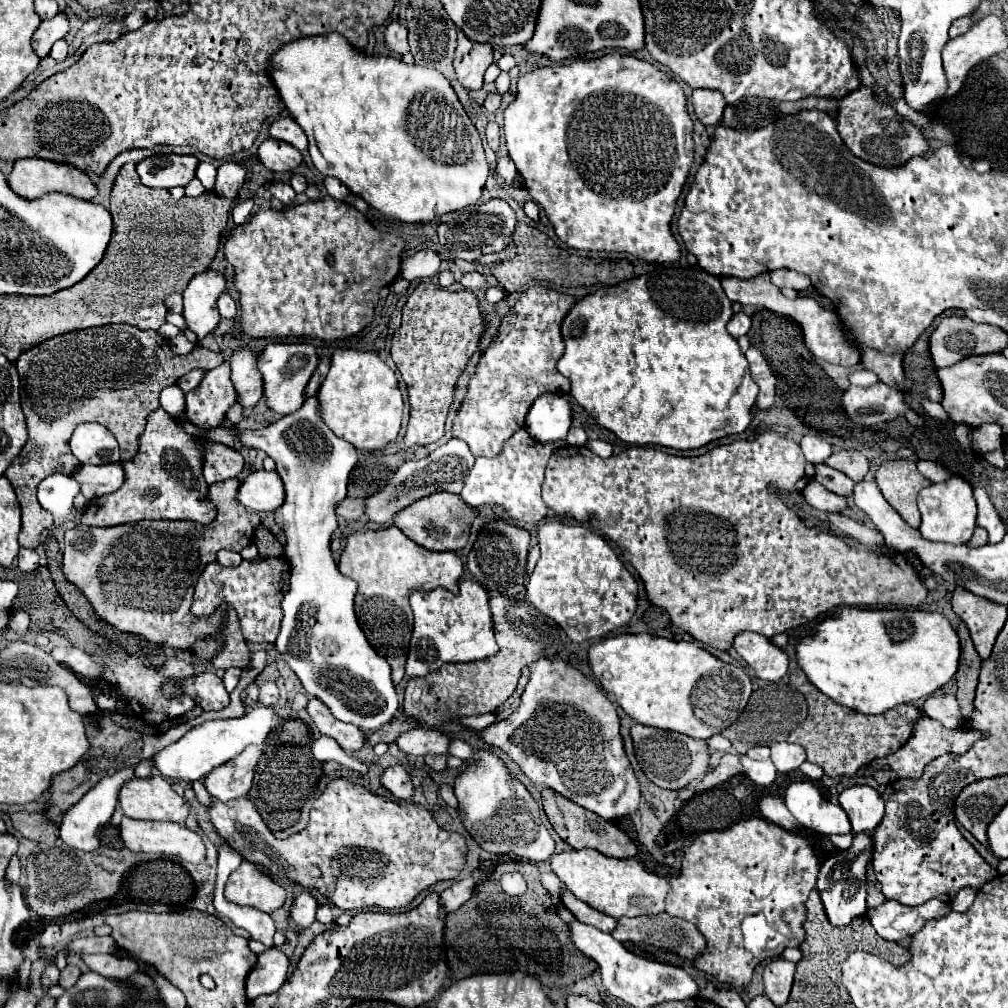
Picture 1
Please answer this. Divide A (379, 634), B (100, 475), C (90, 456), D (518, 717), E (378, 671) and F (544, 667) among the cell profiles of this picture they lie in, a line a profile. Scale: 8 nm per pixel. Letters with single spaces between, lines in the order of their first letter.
A
B
C
D F
E

